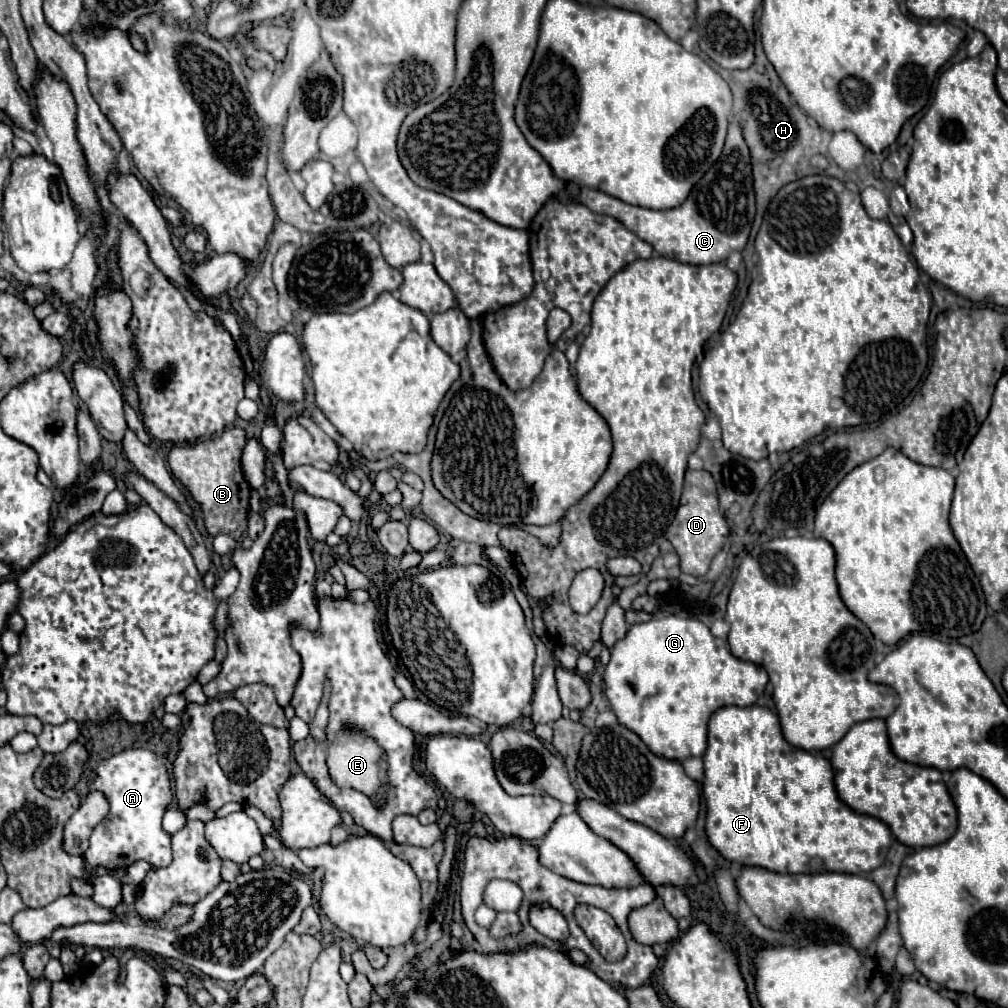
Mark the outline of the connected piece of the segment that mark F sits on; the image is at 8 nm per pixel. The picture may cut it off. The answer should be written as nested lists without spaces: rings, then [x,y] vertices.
[[[718,708],[708,724],[708,748],[702,760],[702,792],[708,808],[706,836],[708,842],[726,860],[738,862],[740,866],[758,866],[780,874],[866,874],[884,862],[892,842],[890,828],[878,818],[856,814],[842,800],[838,800],[830,762],[820,754],[788,744],[782,736],[778,718],[768,708]]]

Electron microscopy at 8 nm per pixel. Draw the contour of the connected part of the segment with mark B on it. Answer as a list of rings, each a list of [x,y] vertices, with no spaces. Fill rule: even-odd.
[[[230,428],[214,438],[198,440],[196,444],[174,444],[168,454],[172,474],[190,490],[192,498],[202,506],[206,530],[212,536],[228,534],[238,542],[246,536],[246,514],[250,500],[250,484],[246,482],[240,464],[244,444],[244,430]]]

